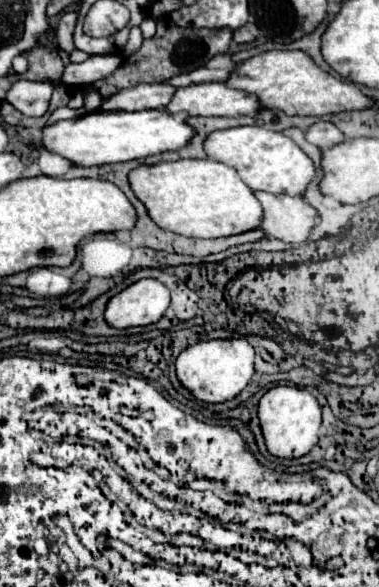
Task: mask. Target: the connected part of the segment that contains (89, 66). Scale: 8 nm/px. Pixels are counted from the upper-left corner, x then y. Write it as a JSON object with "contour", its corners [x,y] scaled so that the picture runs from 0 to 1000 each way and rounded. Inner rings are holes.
{"contour":[[[282,92],[282,95],[240,95],[224,106],[208,109],[177,109],[166,123],[166,143],[172,147],[230,147],[245,143],[277,129],[288,129],[309,112],[319,109],[319,95]]]}

